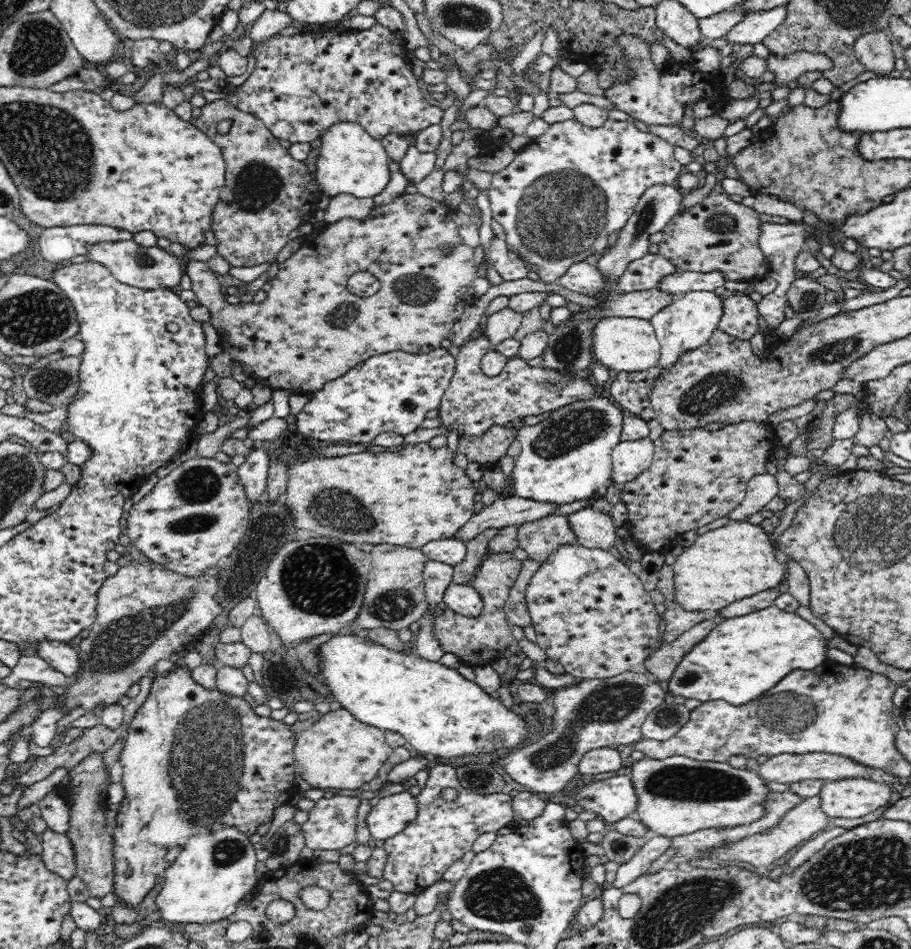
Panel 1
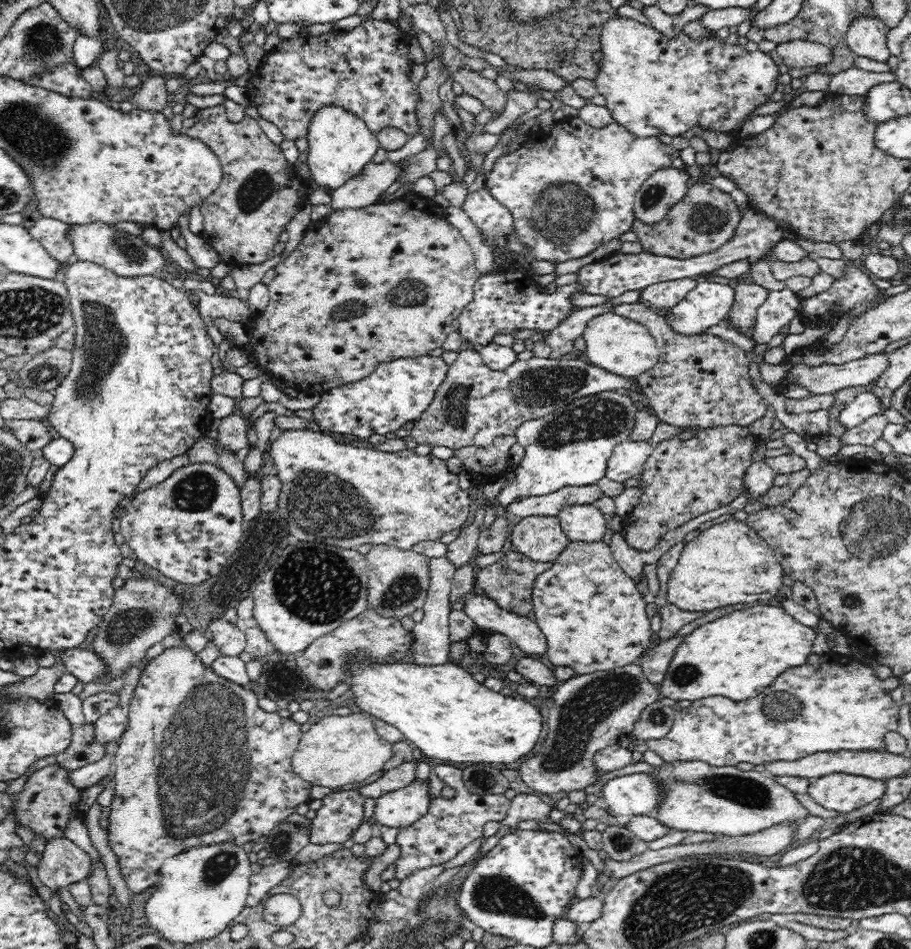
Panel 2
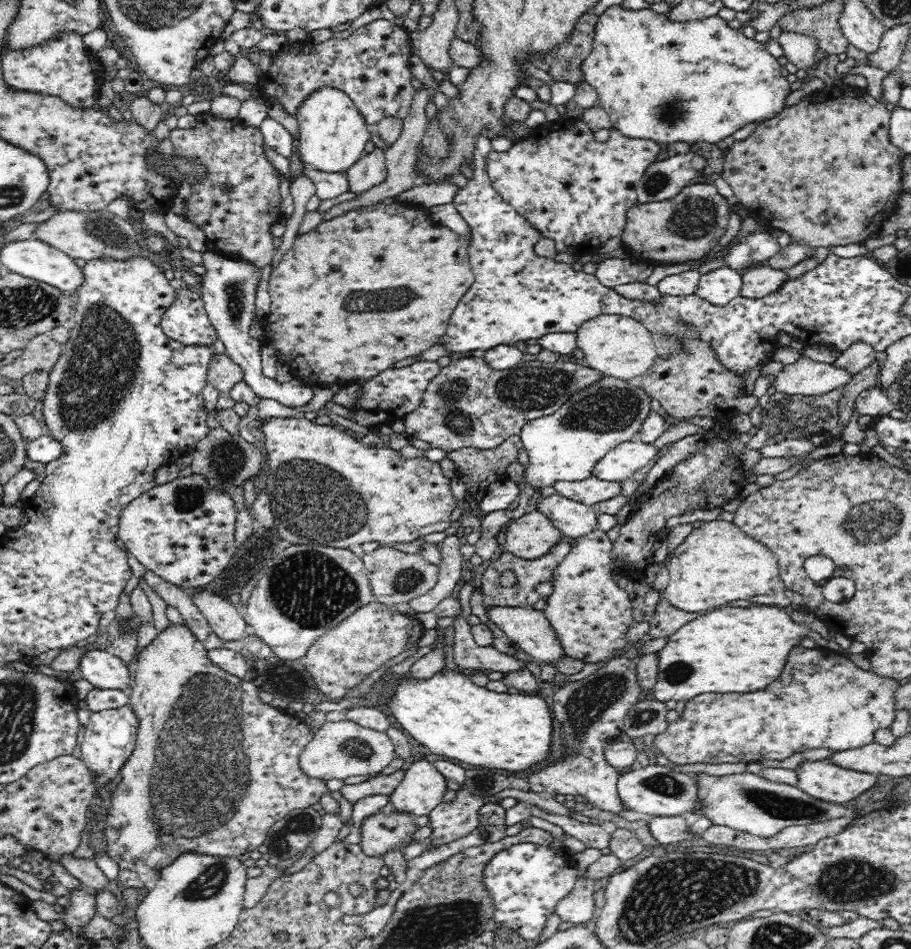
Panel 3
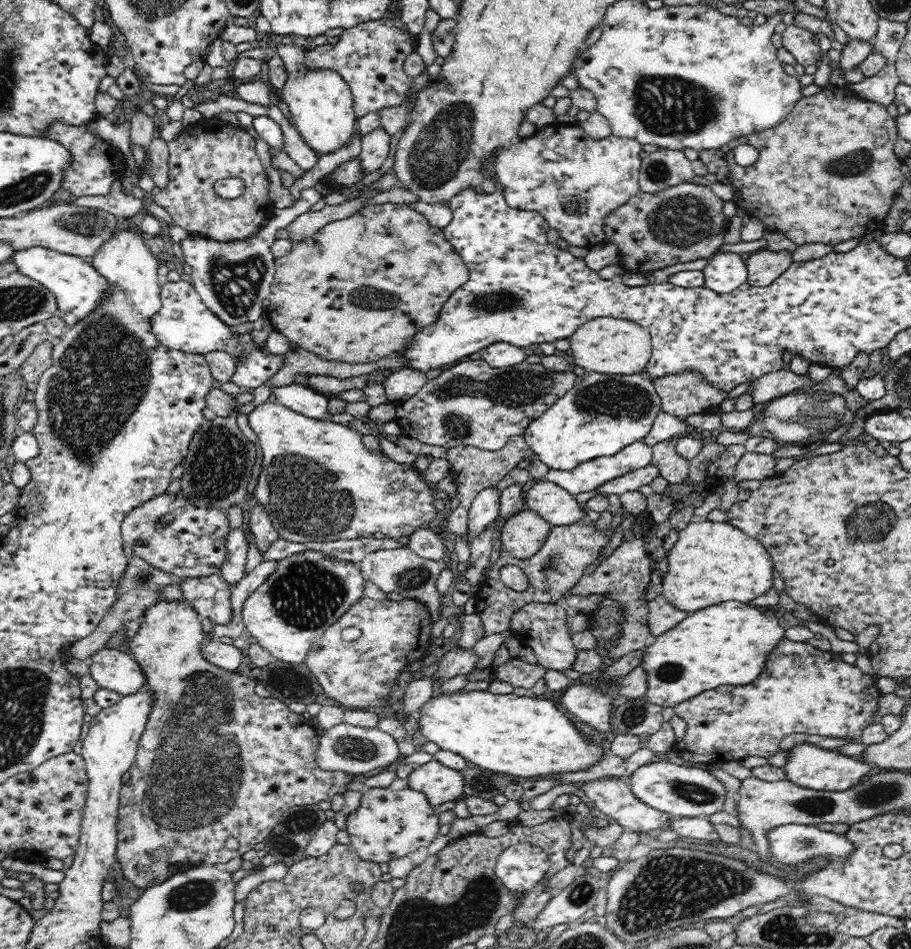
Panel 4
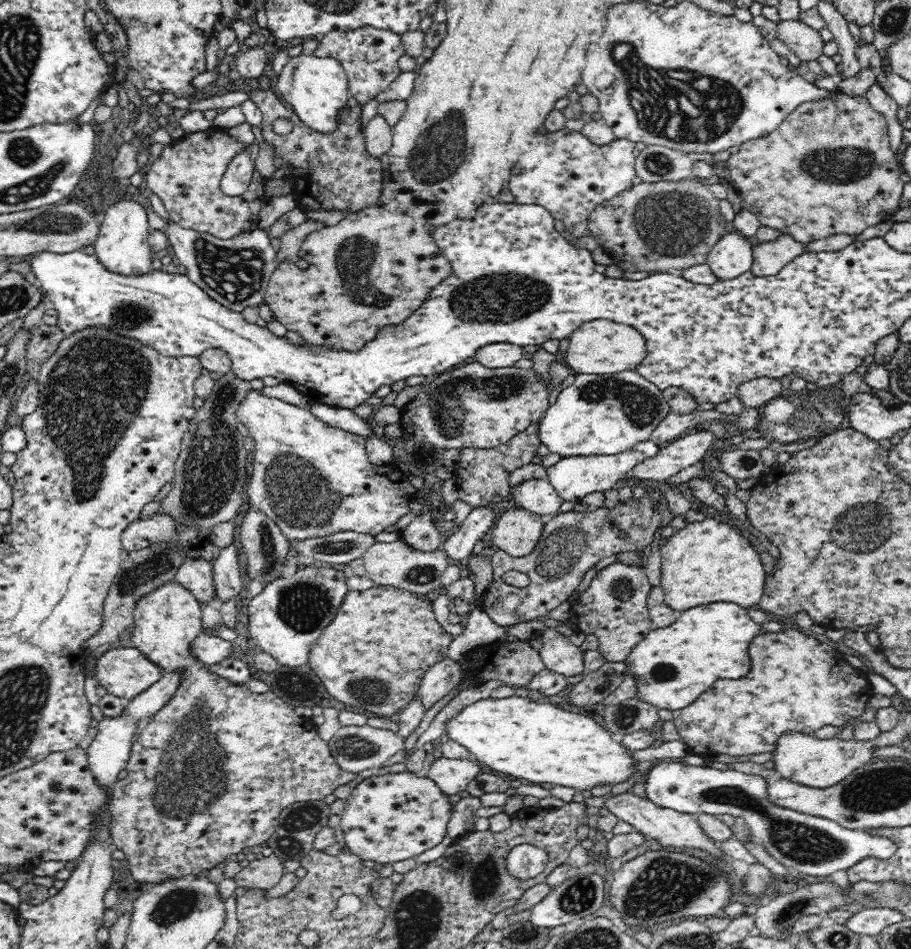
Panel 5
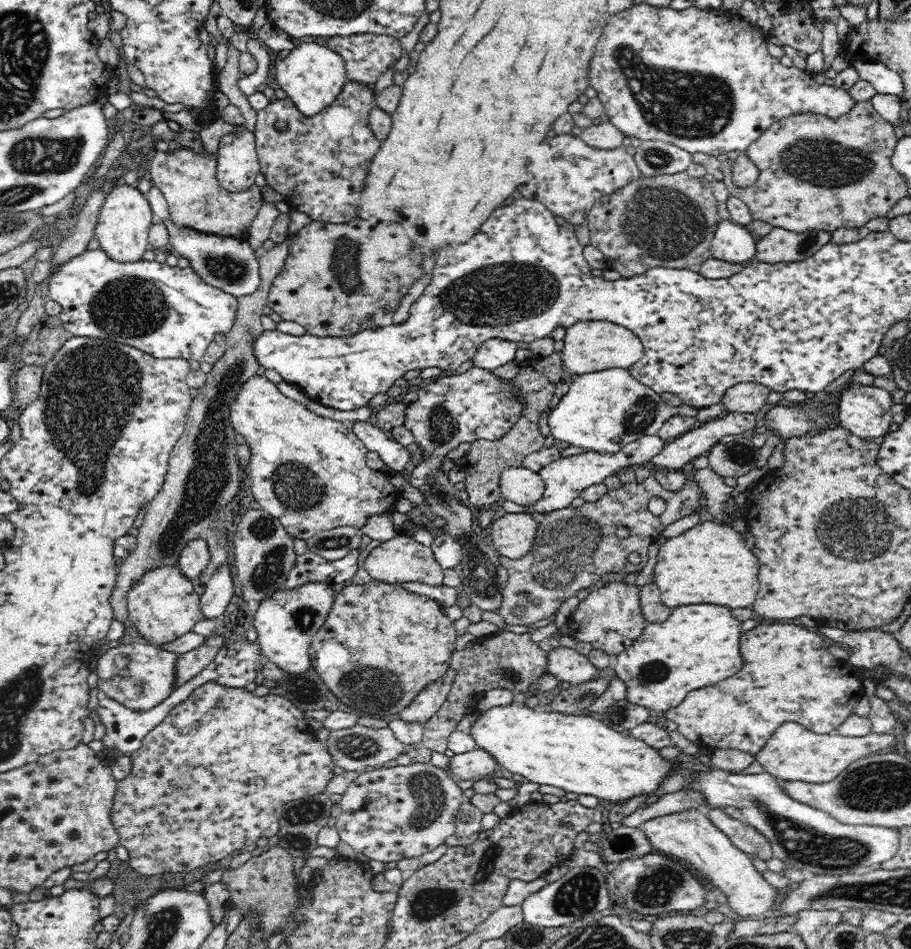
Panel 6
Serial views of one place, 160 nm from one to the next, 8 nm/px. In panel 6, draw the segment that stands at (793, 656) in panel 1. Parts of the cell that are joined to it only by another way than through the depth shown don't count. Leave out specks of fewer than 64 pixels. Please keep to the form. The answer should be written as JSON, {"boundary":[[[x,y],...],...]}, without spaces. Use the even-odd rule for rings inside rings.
{"boundary":[[[694,604],[694,606],[680,606],[672,612],[670,620],[658,623],[648,623],[636,642],[623,653],[614,657],[616,678],[626,683],[627,699],[634,704],[649,708],[652,712],[666,712],[684,702],[686,695],[692,689],[698,689],[721,682],[724,678],[736,674],[742,666],[740,656],[740,620],[732,616],[732,610],[726,606],[712,606],[712,604]]]}

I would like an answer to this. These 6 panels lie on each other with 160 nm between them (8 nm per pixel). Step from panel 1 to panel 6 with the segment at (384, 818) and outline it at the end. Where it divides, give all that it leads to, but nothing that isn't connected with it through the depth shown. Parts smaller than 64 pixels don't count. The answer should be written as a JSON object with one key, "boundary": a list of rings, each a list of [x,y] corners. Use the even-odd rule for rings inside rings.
{"boundary":[[[477,749],[465,754],[456,754],[449,758],[447,770],[454,780],[476,781],[487,777],[496,768],[494,758]]]}

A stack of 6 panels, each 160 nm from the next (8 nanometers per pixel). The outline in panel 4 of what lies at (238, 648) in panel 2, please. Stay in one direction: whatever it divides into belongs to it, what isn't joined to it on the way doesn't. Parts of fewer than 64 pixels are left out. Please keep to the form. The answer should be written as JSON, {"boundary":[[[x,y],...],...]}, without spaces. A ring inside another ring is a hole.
{"boundary":[[[218,575],[176,581],[182,589],[184,602],[201,618],[215,625],[227,625],[234,618],[231,585]]]}

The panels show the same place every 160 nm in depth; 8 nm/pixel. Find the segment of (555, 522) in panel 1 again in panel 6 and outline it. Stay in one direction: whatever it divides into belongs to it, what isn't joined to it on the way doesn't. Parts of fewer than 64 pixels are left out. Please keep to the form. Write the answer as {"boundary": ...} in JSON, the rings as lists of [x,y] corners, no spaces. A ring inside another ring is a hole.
{"boundary":[[[506,513],[488,526],[492,548],[499,556],[516,559],[528,554],[535,543],[539,519],[529,513]]]}

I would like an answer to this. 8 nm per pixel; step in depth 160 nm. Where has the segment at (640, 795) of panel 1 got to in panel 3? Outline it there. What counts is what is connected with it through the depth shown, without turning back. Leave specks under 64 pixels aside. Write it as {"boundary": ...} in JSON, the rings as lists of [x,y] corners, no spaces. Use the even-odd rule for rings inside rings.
{"boundary":[[[744,771],[724,776],[711,776],[697,772],[692,776],[698,798],[694,812],[711,821],[712,825],[728,826],[760,838],[770,838],[787,826],[826,822],[833,818],[849,816],[854,802],[846,805],[816,799],[797,786],[772,782],[761,774]]]}

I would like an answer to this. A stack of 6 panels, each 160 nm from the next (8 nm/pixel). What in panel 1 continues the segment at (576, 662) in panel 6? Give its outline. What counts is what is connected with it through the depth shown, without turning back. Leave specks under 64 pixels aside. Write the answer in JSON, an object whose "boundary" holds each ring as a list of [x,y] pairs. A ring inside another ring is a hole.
{"boundary":[[[450,583],[444,590],[443,602],[448,610],[464,617],[478,617],[484,609],[480,594],[468,584]]]}

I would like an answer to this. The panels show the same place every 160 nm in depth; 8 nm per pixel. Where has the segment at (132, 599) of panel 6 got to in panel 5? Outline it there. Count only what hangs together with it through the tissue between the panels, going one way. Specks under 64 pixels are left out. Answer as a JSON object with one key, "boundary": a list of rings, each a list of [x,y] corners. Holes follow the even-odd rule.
{"boundary":[[[172,581],[159,586],[156,590],[144,596],[144,598],[140,598],[140,602],[136,604],[136,610],[134,610],[133,633],[130,636],[134,647],[140,650],[149,661],[156,663],[160,667],[162,674],[183,674],[174,696],[166,702],[164,708],[161,708],[150,718],[146,728],[136,734],[132,755],[125,768],[128,776],[123,780],[118,779],[111,790],[109,826],[111,827],[114,848],[124,852],[125,858],[128,859],[127,862],[132,878],[137,882],[156,884],[166,880],[166,878],[176,879],[193,874],[197,875],[199,871],[211,870],[216,868],[216,866],[224,865],[224,860],[228,856],[237,855],[239,852],[249,852],[252,847],[262,844],[262,842],[267,842],[278,826],[280,813],[287,806],[297,802],[323,800],[326,796],[333,794],[338,787],[348,785],[350,781],[359,775],[359,772],[344,772],[336,765],[336,761],[334,761],[334,757],[330,753],[329,745],[324,739],[320,738],[320,735],[317,733],[317,727],[308,718],[296,715],[291,704],[276,696],[272,691],[256,694],[250,691],[246,682],[244,684],[230,682],[227,678],[211,672],[208,665],[199,662],[191,652],[191,644],[202,633],[200,624],[202,612],[200,607],[198,600],[190,591]]]}

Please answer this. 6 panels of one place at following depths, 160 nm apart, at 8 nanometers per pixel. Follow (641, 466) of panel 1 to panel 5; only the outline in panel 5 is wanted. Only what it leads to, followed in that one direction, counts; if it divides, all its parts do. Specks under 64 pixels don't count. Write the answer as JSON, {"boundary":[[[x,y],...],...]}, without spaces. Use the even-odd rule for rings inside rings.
{"boundary":[[[648,439],[635,444],[630,450],[615,455],[562,457],[554,466],[547,469],[547,479],[557,490],[562,501],[581,502],[584,496],[612,489],[618,480],[625,478],[637,465],[655,454],[658,454],[658,445]]]}

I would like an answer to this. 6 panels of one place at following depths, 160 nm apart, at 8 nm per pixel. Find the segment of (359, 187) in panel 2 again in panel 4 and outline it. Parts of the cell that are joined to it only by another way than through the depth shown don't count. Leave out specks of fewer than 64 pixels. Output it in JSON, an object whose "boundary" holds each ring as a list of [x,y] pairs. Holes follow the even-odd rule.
{"boundary":[[[382,128],[362,137],[362,150],[358,156],[360,167],[362,167],[362,176],[380,169],[388,156],[390,139],[391,135],[387,134]]]}

